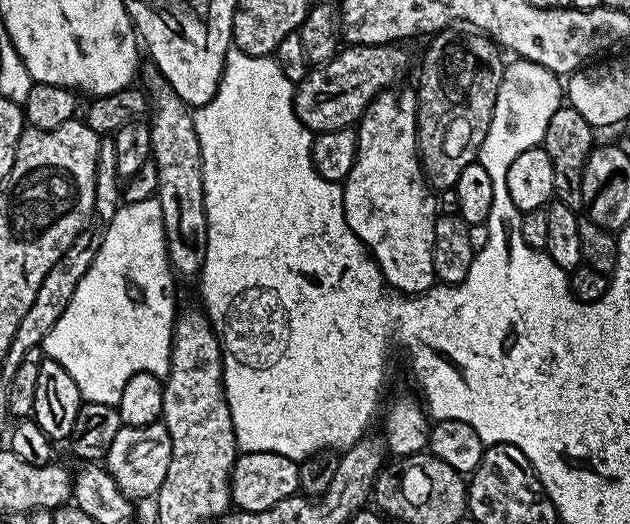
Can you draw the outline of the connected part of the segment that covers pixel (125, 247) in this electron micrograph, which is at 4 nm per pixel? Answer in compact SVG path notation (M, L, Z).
M158 197L120 205L108 224L104 242L77 284L69 306L41 343L44 355L73 376L73 384L77 384L83 401L118 406L121 392L133 375L149 372L160 380L166 379L171 367L171 333L177 317L175 282Z

